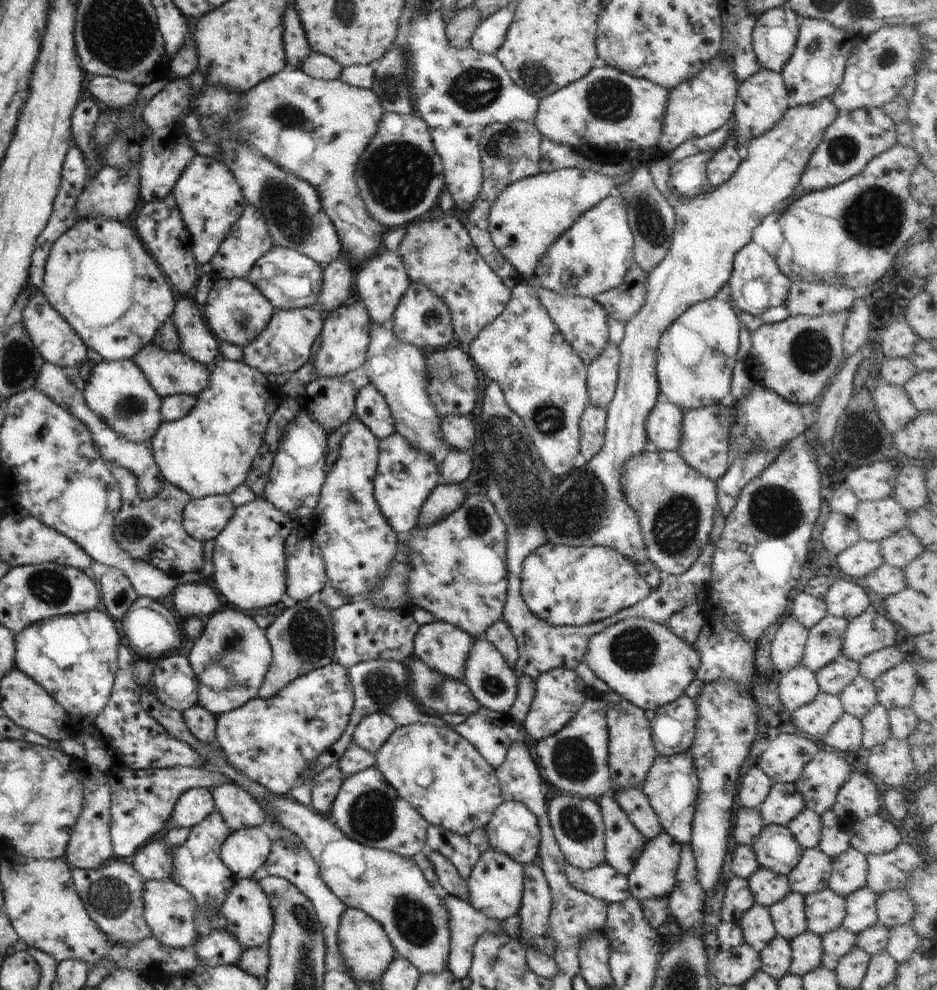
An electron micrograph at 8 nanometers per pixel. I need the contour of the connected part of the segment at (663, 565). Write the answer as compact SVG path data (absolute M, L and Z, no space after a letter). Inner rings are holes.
M642 451L631 456L623 464L621 487L626 502L635 510L642 529L642 536L650 562L667 575L684 574L700 556L702 549L711 540L711 532L715 523L715 512L719 510L718 493L715 481L706 478L684 462L678 451Z

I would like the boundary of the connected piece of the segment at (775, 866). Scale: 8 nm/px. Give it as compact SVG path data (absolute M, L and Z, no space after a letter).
M766 824L752 847L761 867L784 876L800 862L803 851L790 829L782 825Z

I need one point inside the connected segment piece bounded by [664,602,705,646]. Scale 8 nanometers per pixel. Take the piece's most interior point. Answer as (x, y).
(687, 623)

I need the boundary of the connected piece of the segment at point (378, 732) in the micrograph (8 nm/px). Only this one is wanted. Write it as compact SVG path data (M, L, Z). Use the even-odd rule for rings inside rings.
M382 712L365 716L353 731L352 743L367 750L374 756L388 737L396 730L397 724Z

